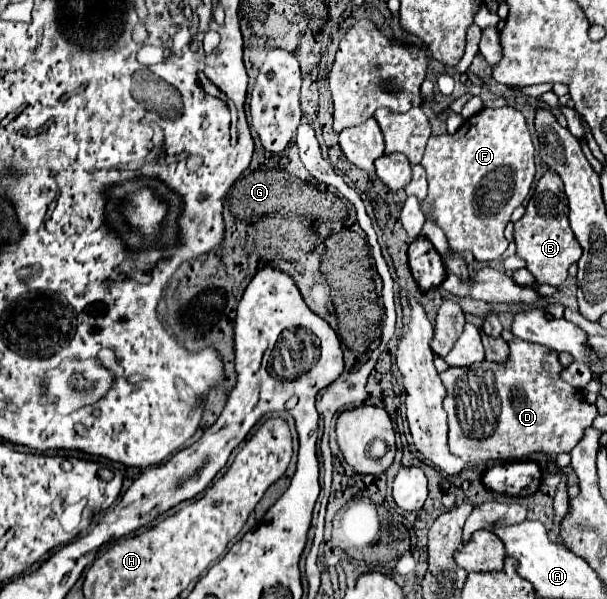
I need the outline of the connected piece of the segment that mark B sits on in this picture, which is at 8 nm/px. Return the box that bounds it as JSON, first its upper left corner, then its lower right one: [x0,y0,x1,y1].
[515,170,581,286]

